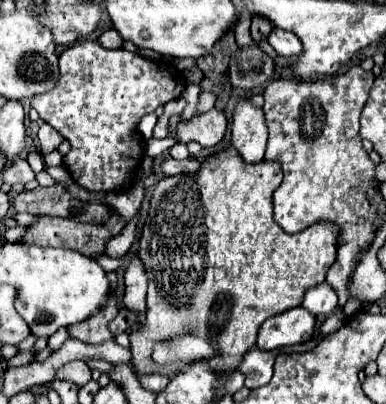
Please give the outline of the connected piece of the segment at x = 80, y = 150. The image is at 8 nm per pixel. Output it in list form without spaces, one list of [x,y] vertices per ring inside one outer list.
[[[82,39],[70,45],[60,55],[58,83],[52,91],[36,95],[32,99],[32,107],[38,111],[42,121],[52,125],[64,135],[64,139],[70,141],[72,149],[64,157],[64,163],[72,179],[88,191],[112,193],[122,189],[122,185],[126,185],[132,179],[134,169],[138,169],[142,163],[146,141],[140,133],[136,133],[140,117],[146,113],[154,113],[158,105],[166,105],[168,101],[180,97],[184,87],[186,85],[182,73],[172,63],[168,65],[166,61],[144,59],[142,55],[130,53],[126,49],[104,49],[98,43],[98,39]]]

